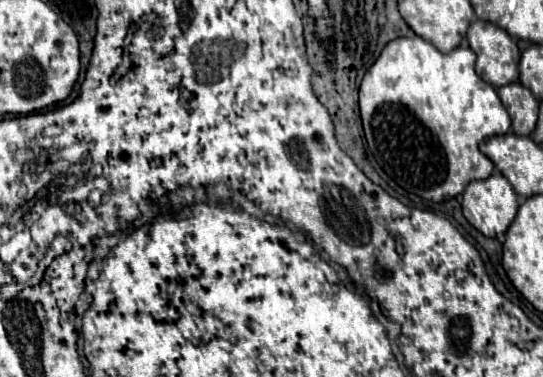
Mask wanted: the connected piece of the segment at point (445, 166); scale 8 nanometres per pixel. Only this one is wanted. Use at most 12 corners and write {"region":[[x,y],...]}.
{"region":[[384,47],[360,83],[388,177],[446,201],[510,131],[474,51]]}

